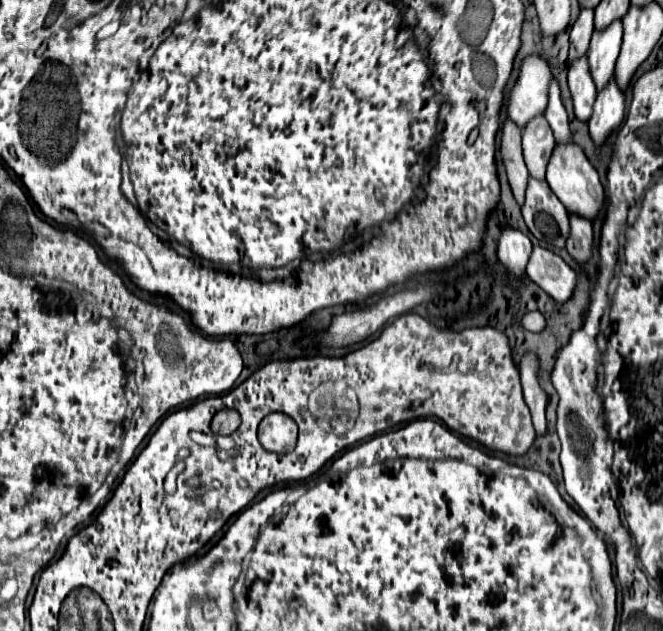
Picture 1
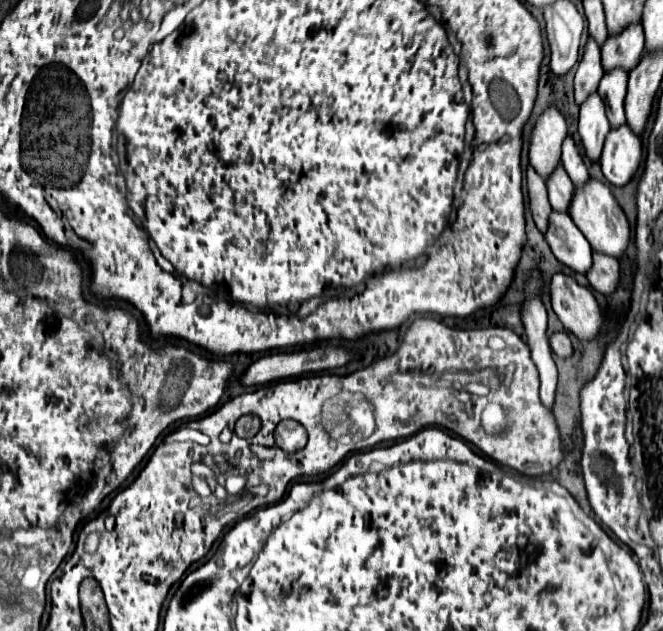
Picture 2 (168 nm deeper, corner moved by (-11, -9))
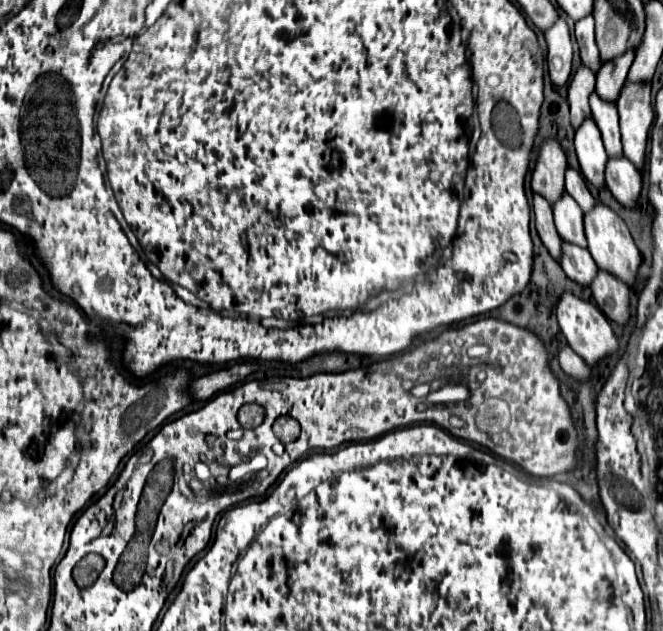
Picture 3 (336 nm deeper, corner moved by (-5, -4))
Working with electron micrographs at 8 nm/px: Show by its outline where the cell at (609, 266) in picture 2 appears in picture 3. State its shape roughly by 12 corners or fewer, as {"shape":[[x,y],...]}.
{"shape":[[599,269],[591,281],[597,307],[615,323],[629,321],[629,287]]}

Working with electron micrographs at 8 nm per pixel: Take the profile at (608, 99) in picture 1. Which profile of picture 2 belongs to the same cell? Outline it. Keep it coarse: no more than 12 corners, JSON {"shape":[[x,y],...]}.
{"shape":[[627,124],[609,132],[601,170],[625,186],[639,170],[641,140]]}

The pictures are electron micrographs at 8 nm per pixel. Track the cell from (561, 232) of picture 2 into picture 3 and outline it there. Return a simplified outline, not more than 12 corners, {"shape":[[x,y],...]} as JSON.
{"shape":[[569,241],[561,247],[565,275],[589,285],[597,265],[587,249]]}

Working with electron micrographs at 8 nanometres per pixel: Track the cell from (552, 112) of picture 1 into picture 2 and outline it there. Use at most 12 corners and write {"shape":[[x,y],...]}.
{"shape":[[571,136],[563,142],[561,162],[577,188],[589,180],[587,166]]}

